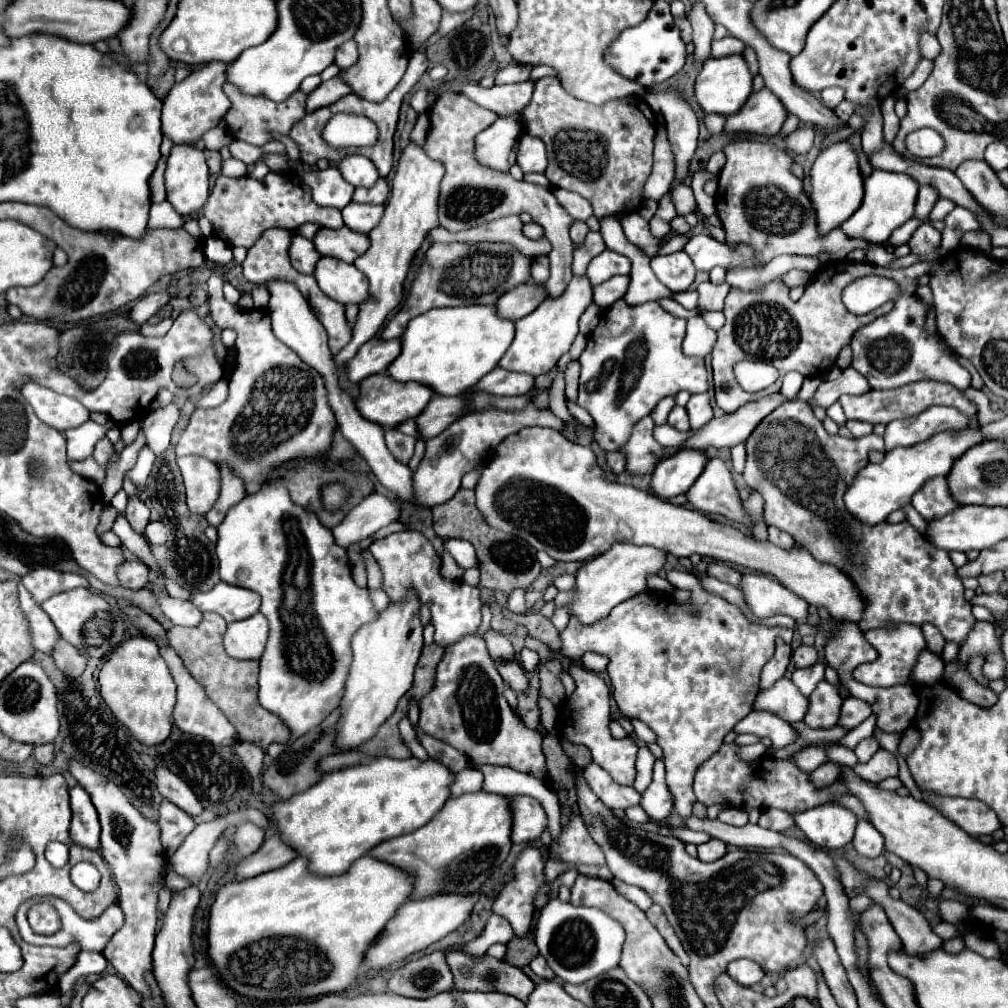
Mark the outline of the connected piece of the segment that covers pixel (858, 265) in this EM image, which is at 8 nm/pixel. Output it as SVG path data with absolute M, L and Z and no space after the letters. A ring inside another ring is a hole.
M838 260L838 262L826 262L820 266L824 270L816 272L812 282L806 286L804 296L794 302L788 296L788 286L784 282L768 282L754 290L740 290L730 288L726 296L724 316L726 324L718 330L718 340L712 350L712 370L714 370L714 398L718 408L724 412L734 412L742 404L770 396L770 392L780 392L782 378L790 370L798 370L802 376L822 376L826 374L838 358L838 352L844 344L850 342L852 334L864 326L874 322L878 316L884 316L892 310L892 304L884 304L876 308L874 312L868 312L864 316L856 316L846 310L842 304L842 290L856 278L868 276L868 274L884 274L886 278L896 280L904 292L914 294L918 288L918 278L922 274L928 274L932 270L932 262L920 262L908 268L880 268L868 262L850 262L850 260ZM740 360L760 360L768 362L778 368L780 378L766 390L758 394L746 394L736 376L734 376L734 364Z

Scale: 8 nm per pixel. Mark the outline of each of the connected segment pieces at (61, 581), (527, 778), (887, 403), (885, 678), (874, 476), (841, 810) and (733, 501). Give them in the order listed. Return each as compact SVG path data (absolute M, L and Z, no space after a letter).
M34 568L30 570L24 578L22 584L28 588L28 592L32 594L32 598L36 600L36 604L40 604L42 600L64 592L64 590L72 590L78 586L88 588L88 580L80 574L66 574L66 572L58 572L52 568Z
M474 766L482 770L484 781L482 790L500 794L500 796L512 796L512 794L526 794L532 798L538 798L542 802L542 808L548 816L548 828L552 836L560 834L560 806L558 796L536 776L524 774L506 766Z
M918 380L912 384L906 384L902 388L894 388L894 390L870 390L862 396L842 396L838 398L838 402L844 408L846 418L850 420L866 420L870 424L888 424L896 418L908 418L908 416L916 416L920 412L924 412L930 406L954 406L958 410L962 410L964 414L974 416L976 414L976 404L970 402L962 390L958 390L956 386L950 386L948 382L934 382L934 380Z
M896 626L894 630L868 630L866 640L872 642L872 646L878 650L878 658L874 662L866 662L856 666L852 676L868 686L896 686L896 684L908 684L908 674L916 662L916 656L920 650L926 648L926 640L922 636L922 630L918 626Z
M962 430L958 434L936 434L930 440L910 446L910 448L894 448L890 452L886 452L884 460L880 464L872 464L868 462L852 480L852 484L848 486L846 494L844 494L844 504L846 510L860 520L862 524L868 526L876 526L880 522L886 520L886 516L894 510L898 510L900 506L908 504L912 494L916 490L920 490L920 486L932 478L932 476L946 476L952 468L952 462L962 456L970 446L984 442L984 436L980 434L980 430Z
M822 804L810 810L792 814L794 824L808 836L808 840L826 850L846 846L856 830L858 818L852 810L838 804Z
M718 456L708 458L704 472L686 492L688 500L694 508L702 510L704 514L722 514L730 520L742 522L744 526L750 524L746 512L742 508L742 500L732 480L732 472L726 462Z

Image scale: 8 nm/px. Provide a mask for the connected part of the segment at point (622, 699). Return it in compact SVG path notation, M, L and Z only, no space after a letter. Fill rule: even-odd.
M673 569L666 578L675 588L690 591L690 604L678 606L670 594L648 590L618 604L602 622L594 622L594 626L582 626L578 618L570 618L568 626L560 632L560 654L570 660L580 660L584 652L592 650L610 658L608 674L612 678L614 700L626 718L638 718L656 732L656 742L664 750L666 782L674 796L674 808L682 822L686 822L686 818L692 816L696 802L692 792L696 768L722 746L724 736L752 710L758 694L760 670L774 654L776 636L790 644L792 630L780 626L766 628L748 622L738 606L726 602L718 594L702 590L699 579L691 572ZM692 608L698 610L698 616L690 614Z

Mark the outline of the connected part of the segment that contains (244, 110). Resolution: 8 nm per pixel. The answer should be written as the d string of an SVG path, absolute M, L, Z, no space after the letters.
M228 84L224 86L224 94L230 98L232 106L224 116L224 122L228 124L228 134L236 140L248 142L252 146L264 146L274 140L274 134L284 134L288 136L290 128L306 114L304 104L306 104L306 94L304 92L294 92L286 102L270 102L270 98L258 98L258 96L246 96L236 90L236 86Z

